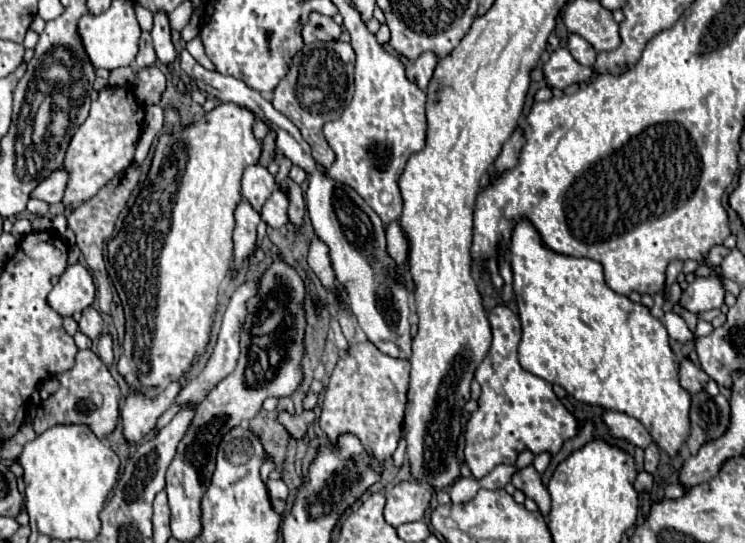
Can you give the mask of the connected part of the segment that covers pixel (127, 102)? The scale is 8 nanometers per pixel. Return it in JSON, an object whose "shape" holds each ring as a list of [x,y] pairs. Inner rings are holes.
{"shape":[[[105,88],[99,92],[99,98],[91,102],[87,120],[73,134],[65,154],[63,164],[71,176],[63,196],[65,206],[77,208],[81,202],[93,198],[101,186],[105,186],[117,172],[125,170],[133,162],[143,116],[143,108],[137,104],[131,88]]]}

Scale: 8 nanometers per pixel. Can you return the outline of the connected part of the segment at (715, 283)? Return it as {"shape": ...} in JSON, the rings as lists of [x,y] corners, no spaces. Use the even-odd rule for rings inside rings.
{"shape":[[[711,272],[709,276],[701,278],[697,276],[683,292],[683,300],[681,304],[689,310],[689,312],[703,312],[703,310],[711,310],[711,308],[719,308],[725,300],[725,286],[723,286],[723,278],[715,272]]]}

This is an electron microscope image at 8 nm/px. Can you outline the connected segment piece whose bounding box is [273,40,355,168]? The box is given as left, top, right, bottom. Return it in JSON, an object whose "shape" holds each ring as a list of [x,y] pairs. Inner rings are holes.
{"shape":[[[313,42],[303,46],[293,56],[291,68],[287,76],[277,84],[273,90],[273,106],[285,114],[303,134],[303,138],[313,148],[313,158],[323,168],[331,168],[333,164],[333,150],[329,148],[323,136],[323,124],[329,120],[337,120],[343,108],[349,104],[353,96],[353,64],[355,52],[347,42]]]}

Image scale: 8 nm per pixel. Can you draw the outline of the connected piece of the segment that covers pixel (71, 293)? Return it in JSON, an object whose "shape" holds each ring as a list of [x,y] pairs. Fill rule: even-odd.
{"shape":[[[71,264],[59,276],[59,282],[53,286],[47,296],[49,306],[61,316],[73,316],[83,308],[89,308],[95,300],[97,288],[91,272],[83,264]]]}

